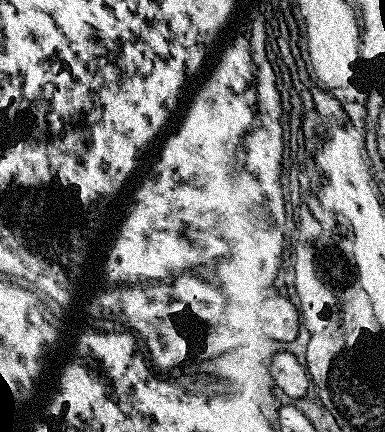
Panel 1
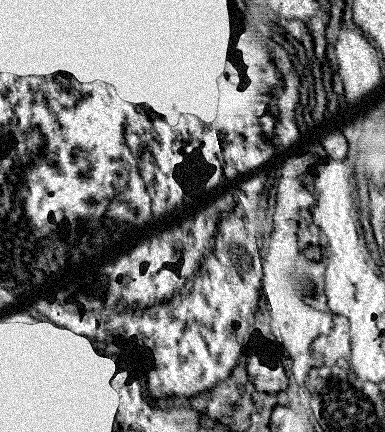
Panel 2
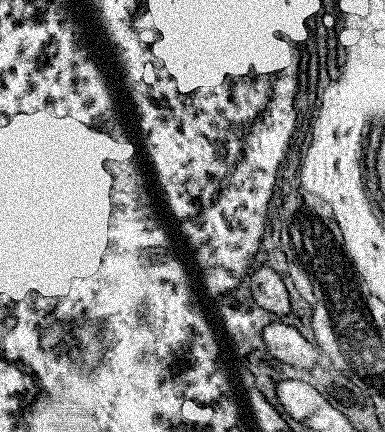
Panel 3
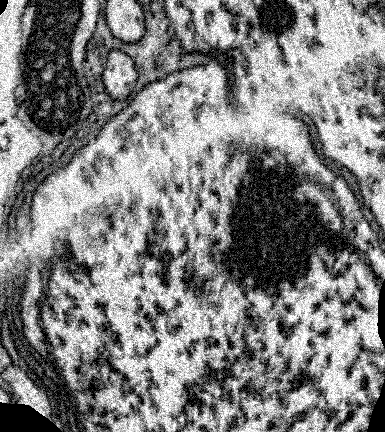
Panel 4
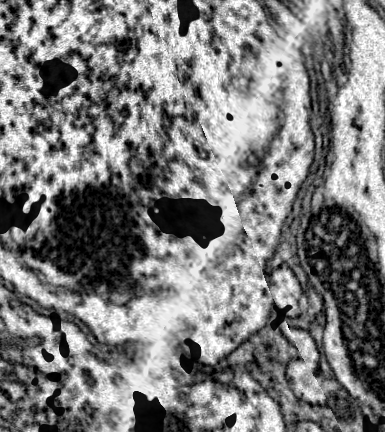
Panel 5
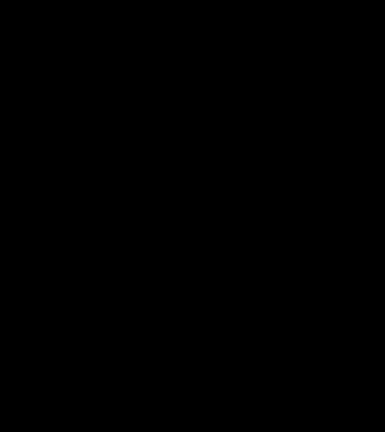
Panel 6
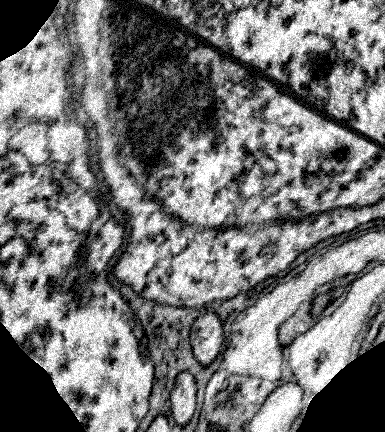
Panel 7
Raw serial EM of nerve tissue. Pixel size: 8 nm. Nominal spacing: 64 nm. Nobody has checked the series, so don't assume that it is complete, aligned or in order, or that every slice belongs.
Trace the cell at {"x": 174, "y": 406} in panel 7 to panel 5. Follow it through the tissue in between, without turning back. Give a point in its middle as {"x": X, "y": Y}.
{"x": 309, "y": 384}

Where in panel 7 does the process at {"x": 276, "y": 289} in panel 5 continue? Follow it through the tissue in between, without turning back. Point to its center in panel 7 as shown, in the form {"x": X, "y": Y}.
{"x": 206, "y": 334}

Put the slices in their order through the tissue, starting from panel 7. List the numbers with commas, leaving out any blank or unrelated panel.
7, 2, 1, 3, 4, 5

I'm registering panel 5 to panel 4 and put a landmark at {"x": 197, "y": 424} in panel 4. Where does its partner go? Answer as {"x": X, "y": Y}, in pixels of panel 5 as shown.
{"x": 111, "y": 29}

